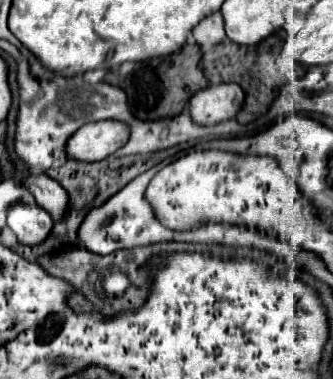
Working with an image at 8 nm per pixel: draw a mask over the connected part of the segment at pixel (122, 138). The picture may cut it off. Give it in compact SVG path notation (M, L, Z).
M121 120L89 122L67 142L67 156L83 162L99 162L117 152L129 140L131 128Z

